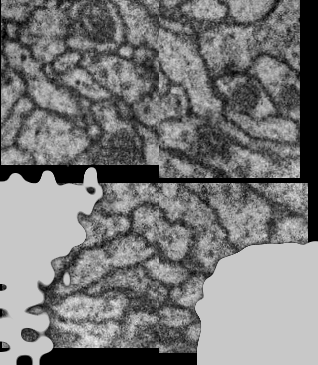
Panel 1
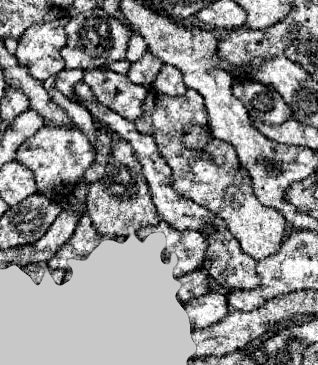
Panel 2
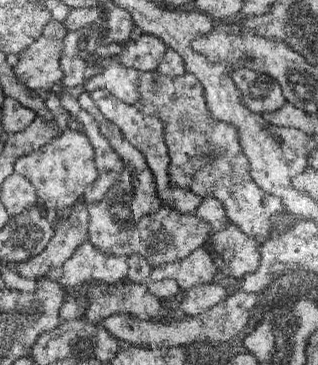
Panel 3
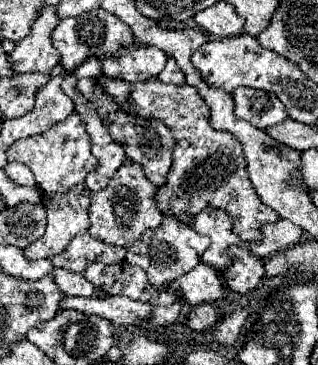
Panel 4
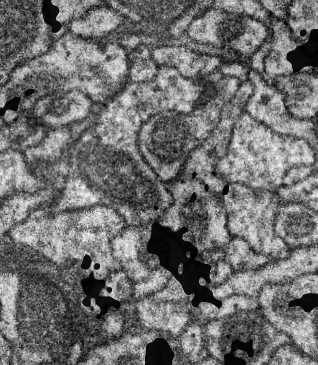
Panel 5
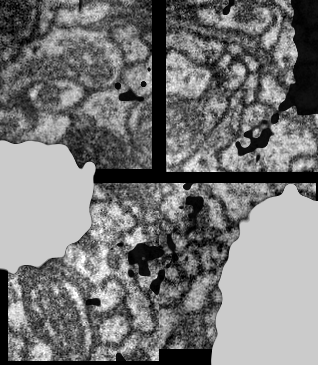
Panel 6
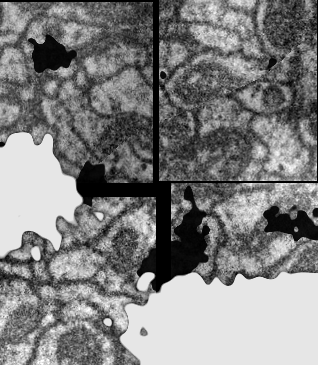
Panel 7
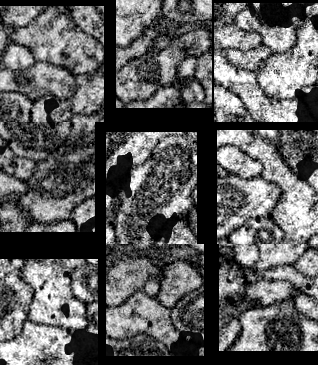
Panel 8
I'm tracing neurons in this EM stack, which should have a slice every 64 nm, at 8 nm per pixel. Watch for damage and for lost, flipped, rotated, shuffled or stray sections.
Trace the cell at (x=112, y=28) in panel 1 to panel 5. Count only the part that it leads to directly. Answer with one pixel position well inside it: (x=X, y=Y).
(x=243, y=35)

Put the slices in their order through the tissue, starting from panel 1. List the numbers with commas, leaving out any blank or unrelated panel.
1, 2, 3, 4, 5, 6, 7, 8

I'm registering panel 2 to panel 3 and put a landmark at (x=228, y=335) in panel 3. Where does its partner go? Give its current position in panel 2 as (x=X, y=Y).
(x=229, y=349)

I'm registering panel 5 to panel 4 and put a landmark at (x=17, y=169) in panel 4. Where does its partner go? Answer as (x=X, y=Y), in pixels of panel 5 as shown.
(x=300, y=169)

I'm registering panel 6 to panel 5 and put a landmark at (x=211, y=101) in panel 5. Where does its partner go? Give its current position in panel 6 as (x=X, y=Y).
(x=218, y=90)

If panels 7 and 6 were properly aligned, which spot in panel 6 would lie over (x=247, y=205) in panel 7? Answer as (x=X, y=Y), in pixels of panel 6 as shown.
(x=103, y=216)

